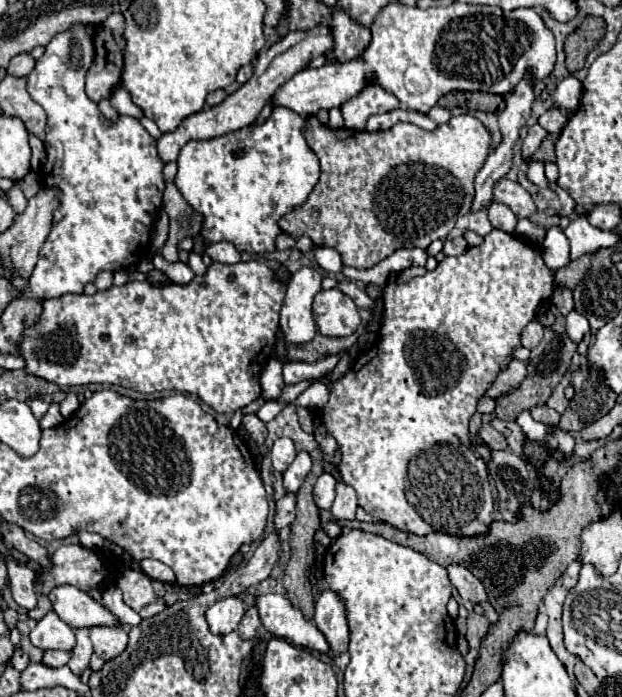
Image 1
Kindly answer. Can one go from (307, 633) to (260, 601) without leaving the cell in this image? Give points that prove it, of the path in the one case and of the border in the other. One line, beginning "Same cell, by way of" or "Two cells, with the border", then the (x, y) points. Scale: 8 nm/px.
Same cell, by way of (275, 603)

